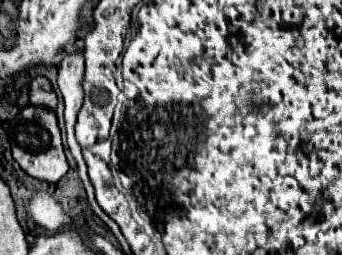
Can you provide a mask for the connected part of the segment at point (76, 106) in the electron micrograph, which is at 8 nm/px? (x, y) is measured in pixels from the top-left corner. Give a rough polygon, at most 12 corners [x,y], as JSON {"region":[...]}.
{"region":[[83,53],[61,59],[57,85],[65,99],[67,145],[79,177],[91,193],[81,147],[75,141],[83,103]]}

